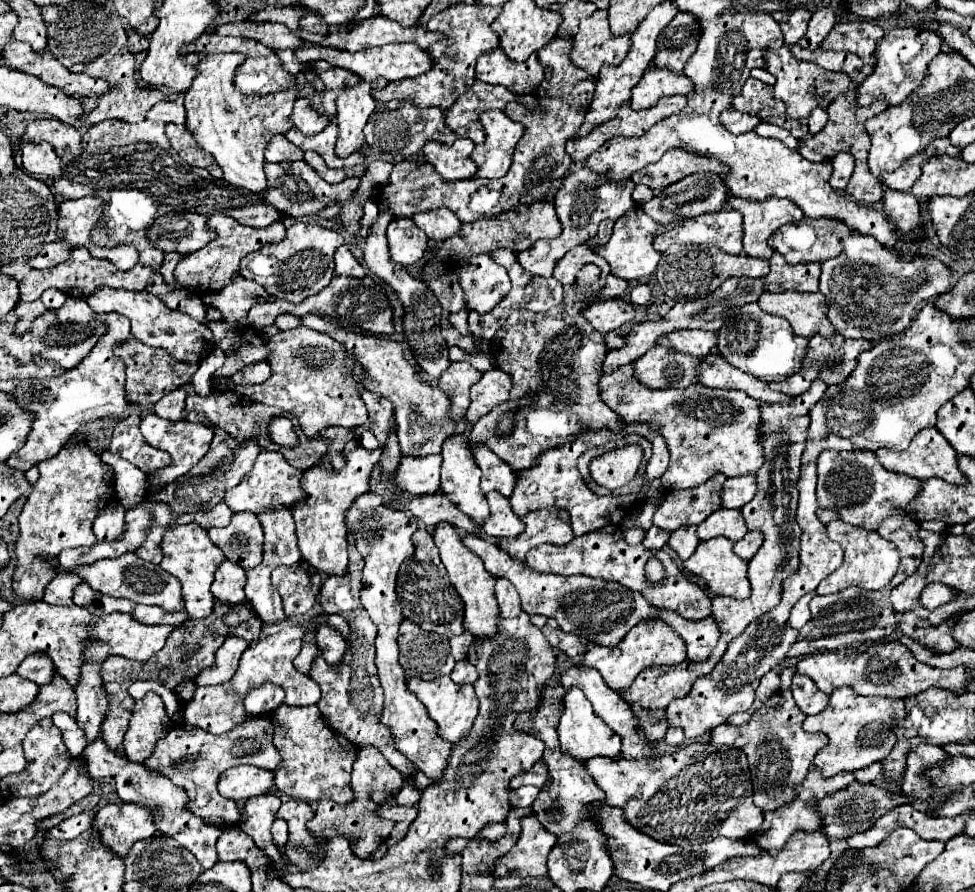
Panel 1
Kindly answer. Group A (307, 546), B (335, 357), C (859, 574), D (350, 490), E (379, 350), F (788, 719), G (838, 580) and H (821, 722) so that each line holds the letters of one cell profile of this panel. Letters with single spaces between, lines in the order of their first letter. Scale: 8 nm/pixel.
A D
B
C G
E
F
H

